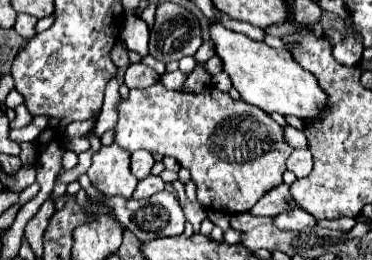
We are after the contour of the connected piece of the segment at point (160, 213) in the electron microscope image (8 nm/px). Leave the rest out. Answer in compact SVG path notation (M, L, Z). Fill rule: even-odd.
M80 175L78 177L78 183L86 189L86 195L92 195L94 199L98 201L104 201L108 207L112 207L114 211L114 217L126 227L130 229L142 243L144 241L150 241L150 239L156 239L156 237L174 237L174 235L182 235L184 233L184 211L178 203L178 199L170 193L170 191L160 191L158 195L152 195L150 199L142 199L142 201L136 201L136 199L124 199L124 197L104 197L102 193L98 193L90 181L88 181L88 175Z

